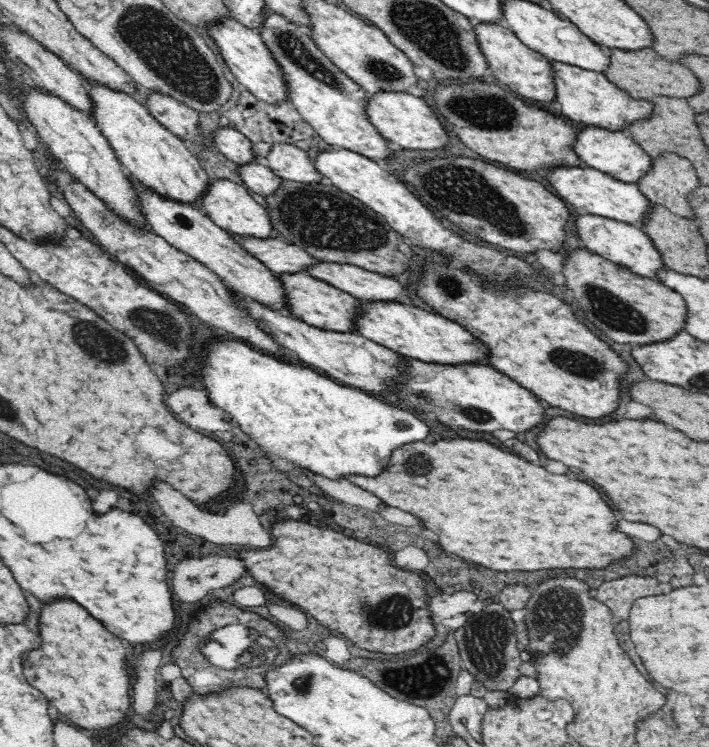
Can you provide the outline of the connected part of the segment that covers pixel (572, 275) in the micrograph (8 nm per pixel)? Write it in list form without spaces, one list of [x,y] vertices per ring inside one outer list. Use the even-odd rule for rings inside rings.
[[[575,249],[564,252],[562,275],[574,294],[574,309],[580,309],[602,336],[620,344],[645,345],[670,340],[683,330],[687,313],[684,297],[660,281],[632,273],[603,256]]]

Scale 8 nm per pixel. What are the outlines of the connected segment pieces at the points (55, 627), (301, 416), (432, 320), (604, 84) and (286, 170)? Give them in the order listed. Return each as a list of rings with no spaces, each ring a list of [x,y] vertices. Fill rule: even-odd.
[[[74,600],[42,604],[38,628],[42,646],[22,655],[26,680],[38,688],[60,714],[82,728],[106,730],[120,724],[130,706],[130,685],[134,680],[128,674],[126,646],[122,640],[110,634]]]
[[[212,340],[206,346],[200,374],[211,402],[222,408],[227,418],[238,422],[242,431],[268,455],[272,464],[294,482],[299,481],[300,470],[330,479],[342,479],[346,474],[378,476],[388,466],[388,458],[394,448],[424,440],[430,434],[430,428],[424,421],[409,411],[394,408],[362,389],[344,386],[326,375],[320,375],[306,364],[297,365],[296,360],[270,356],[244,341]]]
[[[360,300],[359,303],[361,313],[355,320],[355,328],[358,333],[376,344],[423,363],[446,366],[466,363],[489,364],[490,352],[487,346],[472,336],[461,324],[438,313],[396,301]]]
[[[551,61],[555,82],[555,101],[564,116],[582,124],[604,128],[611,132],[624,132],[626,125],[651,115],[654,105],[647,100],[635,99],[618,88],[604,73],[594,72],[566,63]]]
[[[284,142],[272,143],[270,154],[262,160],[276,176],[301,183],[320,182],[322,176],[308,152]]]

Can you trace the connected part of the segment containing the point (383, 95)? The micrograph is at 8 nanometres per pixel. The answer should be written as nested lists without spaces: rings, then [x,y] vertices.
[[[382,91],[369,95],[366,114],[384,139],[402,149],[436,150],[445,147],[449,140],[447,131],[426,101],[407,92]]]

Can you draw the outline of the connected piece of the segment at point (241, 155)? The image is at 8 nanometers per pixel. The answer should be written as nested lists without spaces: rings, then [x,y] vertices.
[[[231,125],[216,128],[212,132],[212,142],[224,157],[233,163],[245,165],[260,162],[253,156],[252,146],[254,143]]]

